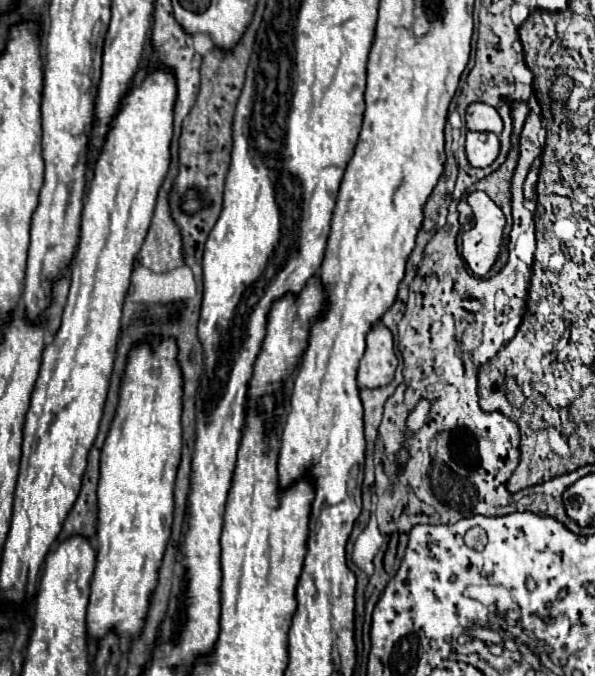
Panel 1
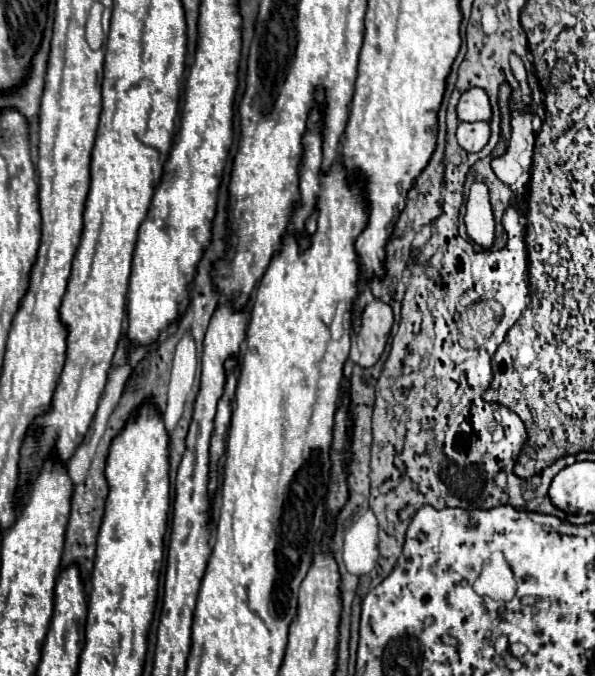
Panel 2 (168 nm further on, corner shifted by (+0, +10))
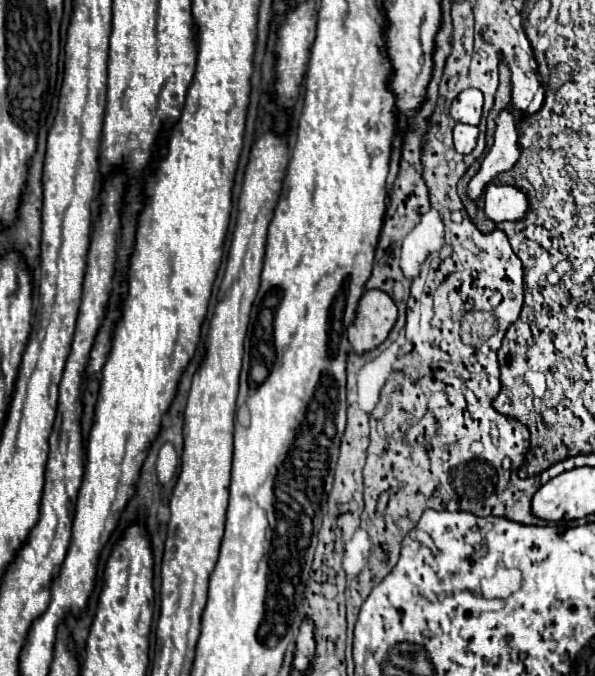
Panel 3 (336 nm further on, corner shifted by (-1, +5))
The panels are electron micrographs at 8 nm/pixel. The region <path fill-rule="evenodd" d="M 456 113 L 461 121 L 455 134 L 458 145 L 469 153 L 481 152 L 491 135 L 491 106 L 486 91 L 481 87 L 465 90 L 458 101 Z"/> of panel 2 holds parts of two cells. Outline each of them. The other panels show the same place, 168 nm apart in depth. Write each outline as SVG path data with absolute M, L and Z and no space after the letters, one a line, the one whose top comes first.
M472 87L462 93L456 107L461 122L487 121L491 116L488 94L481 87Z
M487 121L460 122L457 128L457 143L469 153L481 152L491 135L490 124Z

